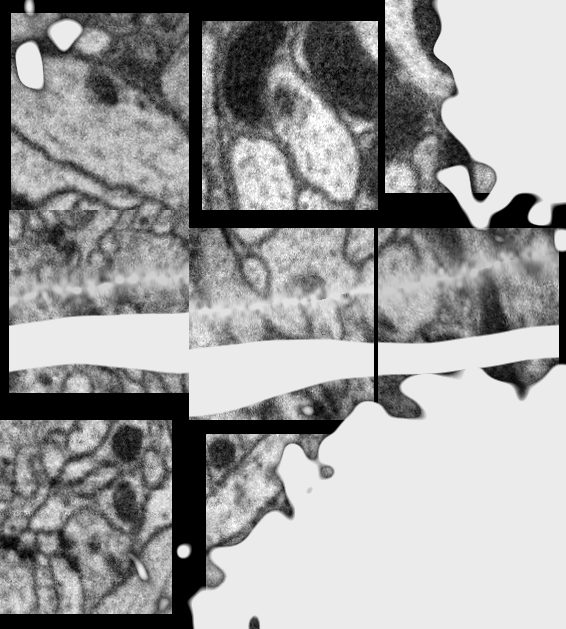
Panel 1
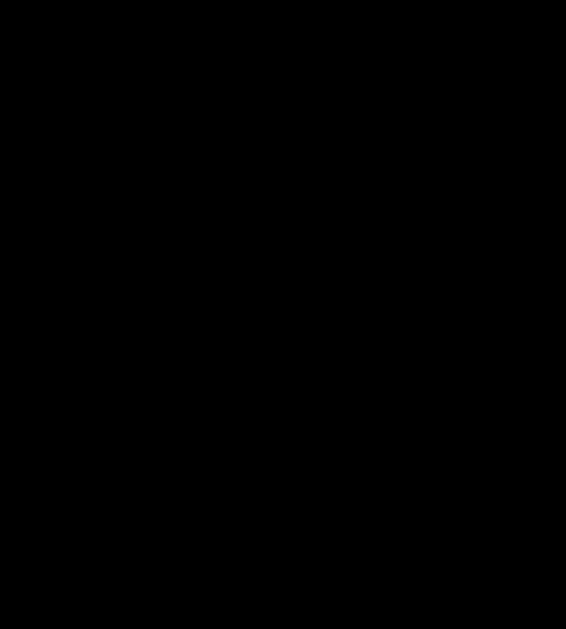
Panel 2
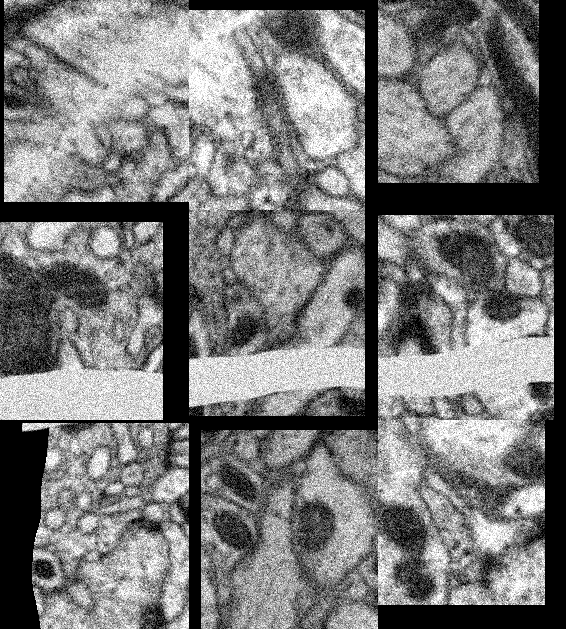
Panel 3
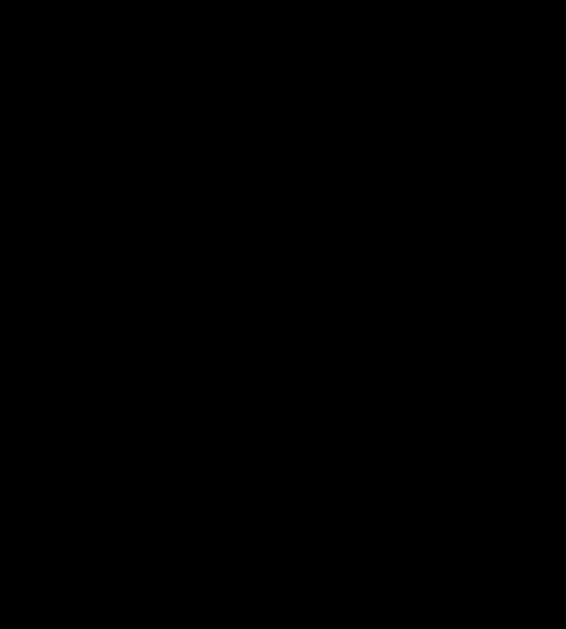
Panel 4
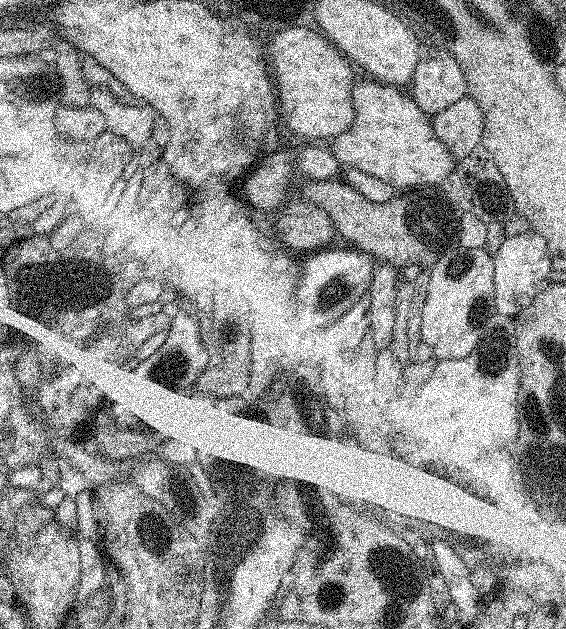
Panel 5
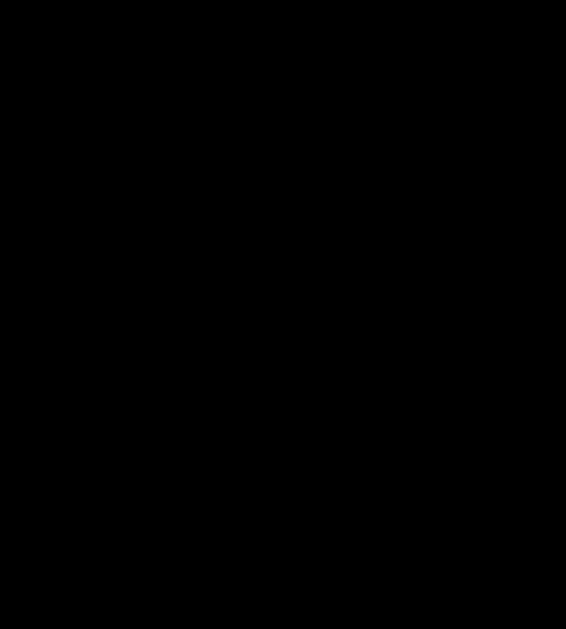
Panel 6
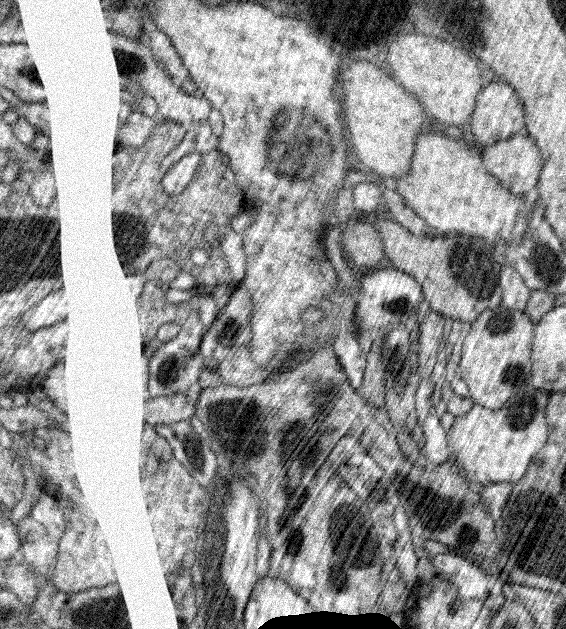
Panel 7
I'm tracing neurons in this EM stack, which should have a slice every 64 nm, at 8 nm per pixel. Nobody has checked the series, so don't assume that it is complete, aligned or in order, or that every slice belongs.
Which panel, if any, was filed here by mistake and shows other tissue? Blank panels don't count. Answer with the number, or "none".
none

